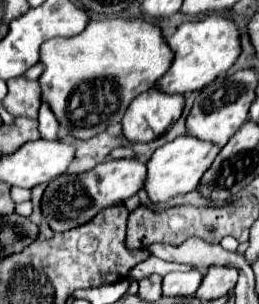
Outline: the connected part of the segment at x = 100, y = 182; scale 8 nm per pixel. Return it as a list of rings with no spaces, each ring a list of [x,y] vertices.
[[[137,158],[101,162],[93,170],[77,174],[77,176],[63,174],[61,178],[53,180],[45,190],[45,196],[41,200],[43,216],[55,232],[71,230],[75,226],[89,222],[103,208],[113,206],[117,202],[125,202],[129,196],[137,194],[143,188],[145,176],[147,176],[147,166],[143,162],[139,162]]]

